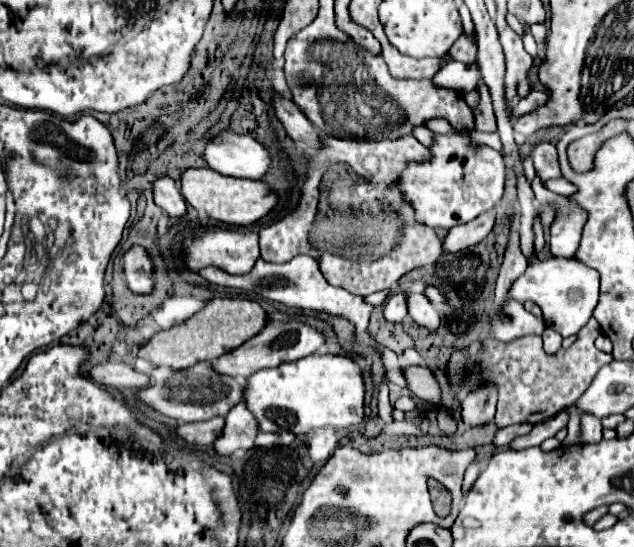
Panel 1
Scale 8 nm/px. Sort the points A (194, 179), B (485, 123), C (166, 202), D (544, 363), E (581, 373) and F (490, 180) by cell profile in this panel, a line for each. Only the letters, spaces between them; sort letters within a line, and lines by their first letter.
A
B
C
D E
F

